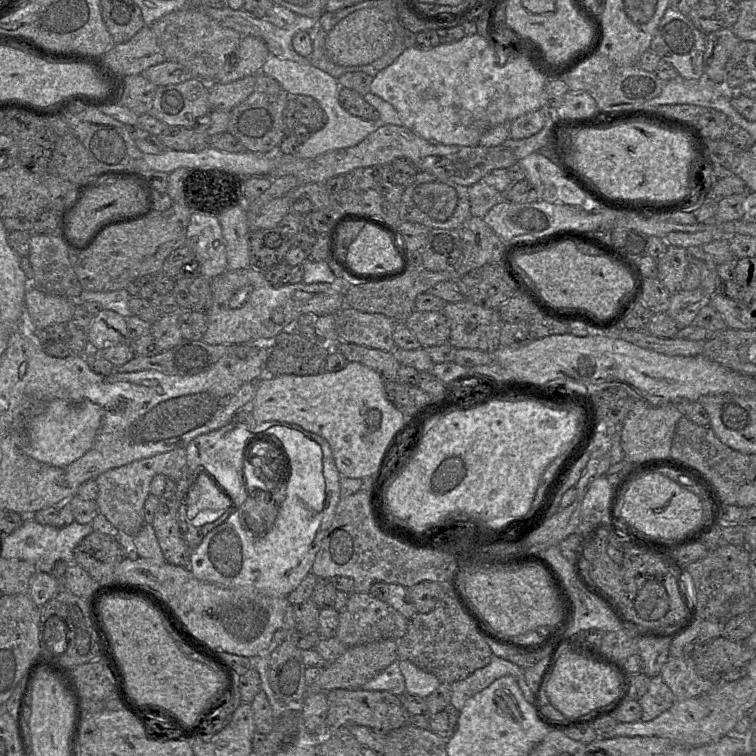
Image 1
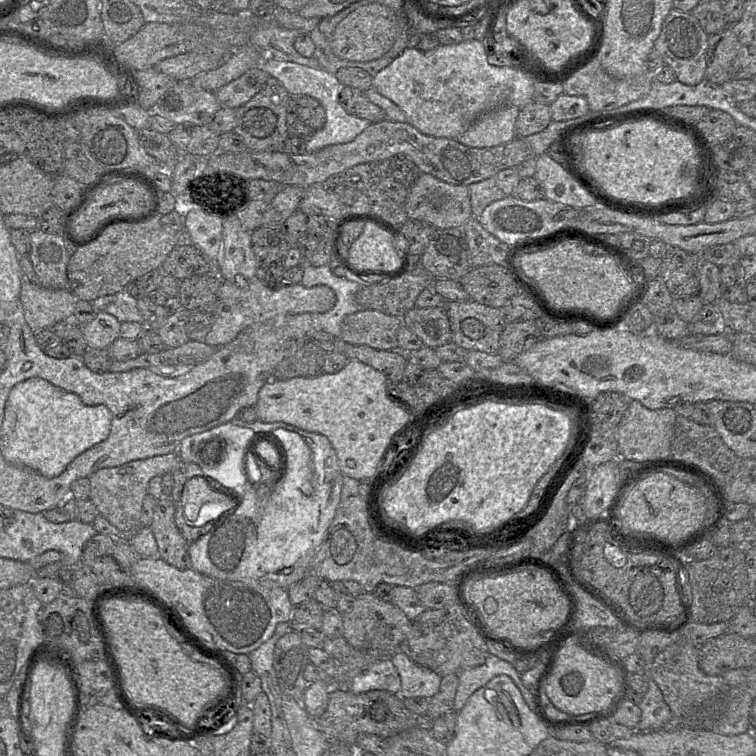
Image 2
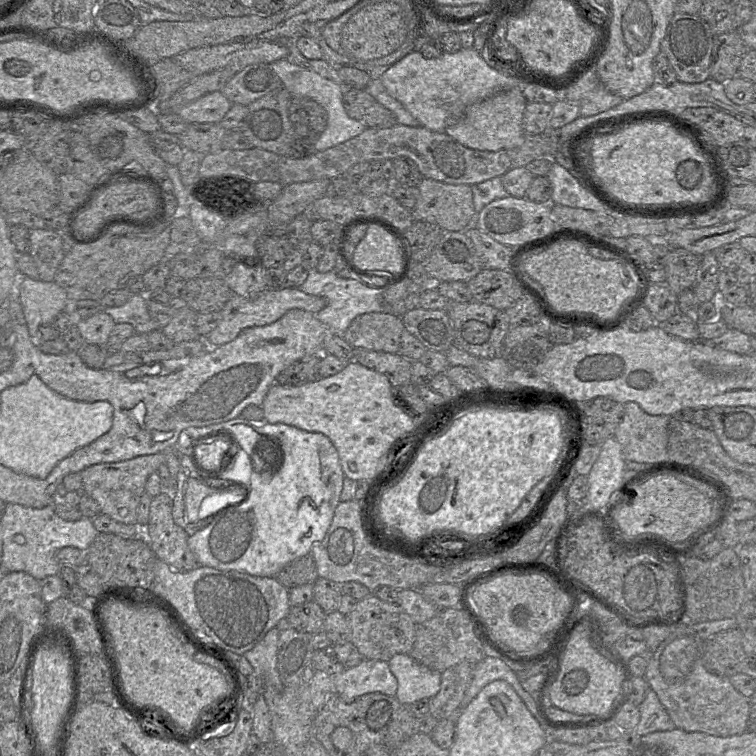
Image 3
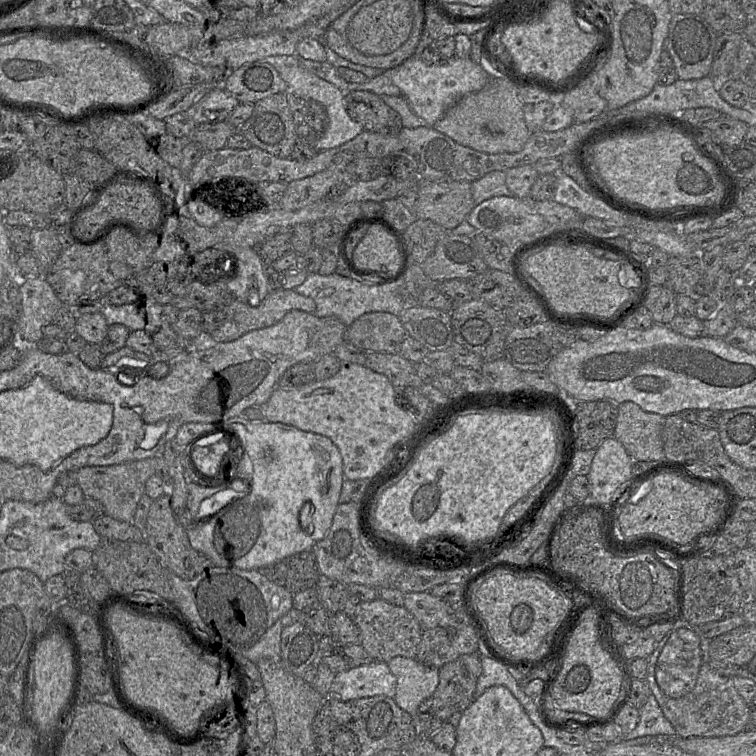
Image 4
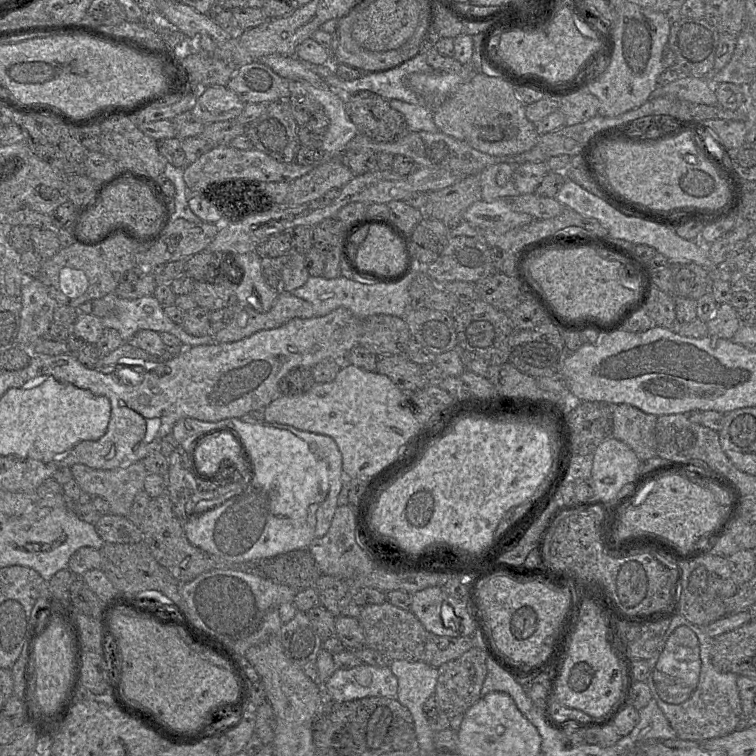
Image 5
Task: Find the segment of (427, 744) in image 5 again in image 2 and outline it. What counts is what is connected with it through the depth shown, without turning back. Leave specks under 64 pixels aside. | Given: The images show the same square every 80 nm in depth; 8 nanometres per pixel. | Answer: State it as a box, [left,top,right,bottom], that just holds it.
[391,651,442,699]

